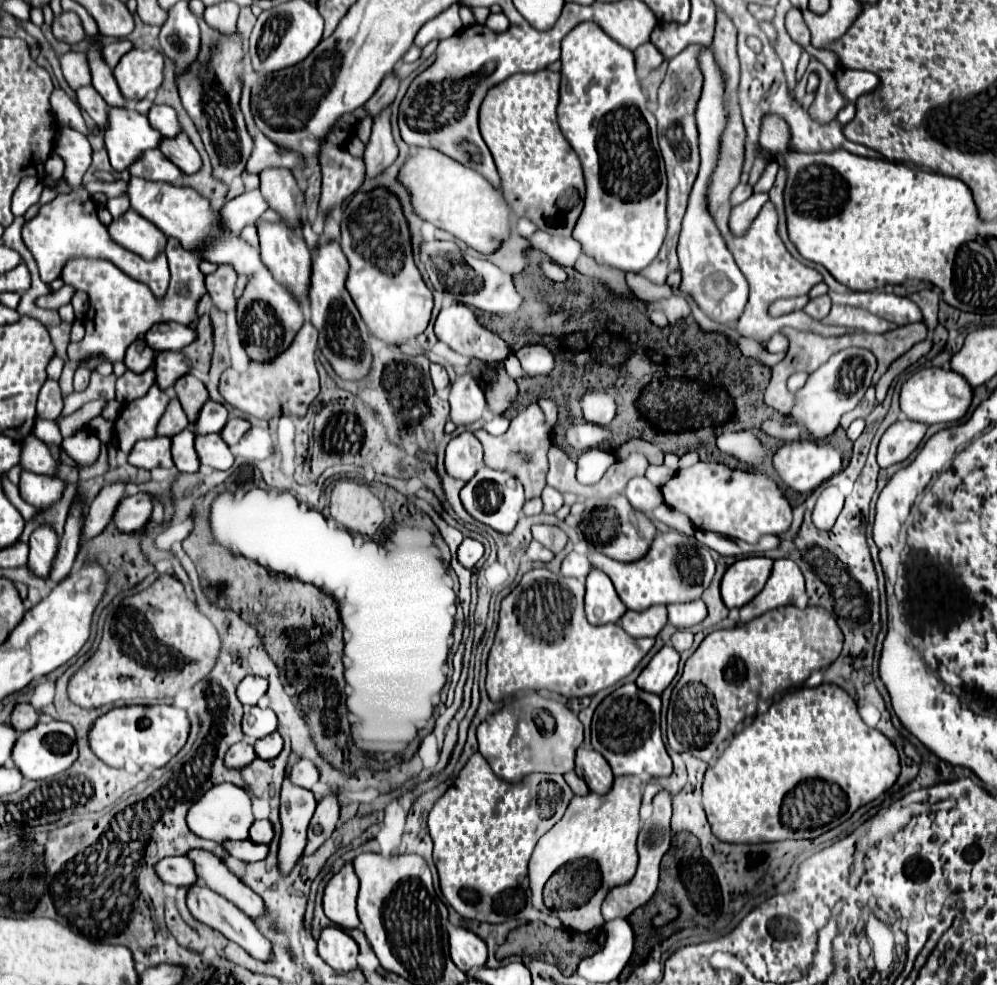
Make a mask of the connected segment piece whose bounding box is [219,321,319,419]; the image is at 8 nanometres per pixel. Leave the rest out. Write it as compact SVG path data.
M305 323L301 331L297 333L293 345L285 355L279 355L273 359L273 363L249 363L247 373L237 373L235 369L227 369L221 377L219 391L225 397L227 403L233 407L259 417L259 419L269 419L273 413L283 413L283 405L287 413L293 415L305 415L307 407L319 393L319 375L315 367L315 351L317 351L317 329L313 323Z

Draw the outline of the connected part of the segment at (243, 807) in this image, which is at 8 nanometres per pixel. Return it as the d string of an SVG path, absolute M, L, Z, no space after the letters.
M221 783L211 787L187 813L189 829L203 839L223 845L225 841L245 841L249 839L249 829L255 817L251 813L251 795L233 783Z

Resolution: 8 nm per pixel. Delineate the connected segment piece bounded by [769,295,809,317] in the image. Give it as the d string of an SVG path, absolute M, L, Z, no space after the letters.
M803 295L803 297L789 297L789 299L777 299L771 307L769 307L769 313L773 317L777 315L785 315L785 313L791 313L791 311L797 311L797 309L803 309L807 305L809 297Z

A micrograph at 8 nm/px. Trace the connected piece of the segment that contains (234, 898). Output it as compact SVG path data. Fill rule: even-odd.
M193 849L189 851L189 859L195 863L197 875L201 875L201 885L229 899L251 919L259 919L265 915L263 899L255 891L251 891L243 881L239 881L219 857L209 851Z

